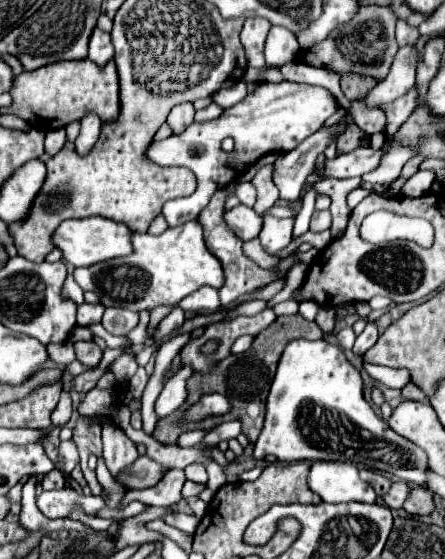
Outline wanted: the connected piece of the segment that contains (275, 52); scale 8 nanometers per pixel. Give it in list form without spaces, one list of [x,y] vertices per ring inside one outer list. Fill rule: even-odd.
[[[272,26],[264,44],[264,58],[266,64],[286,64],[296,60],[300,52],[300,44],[296,36],[282,26]]]

